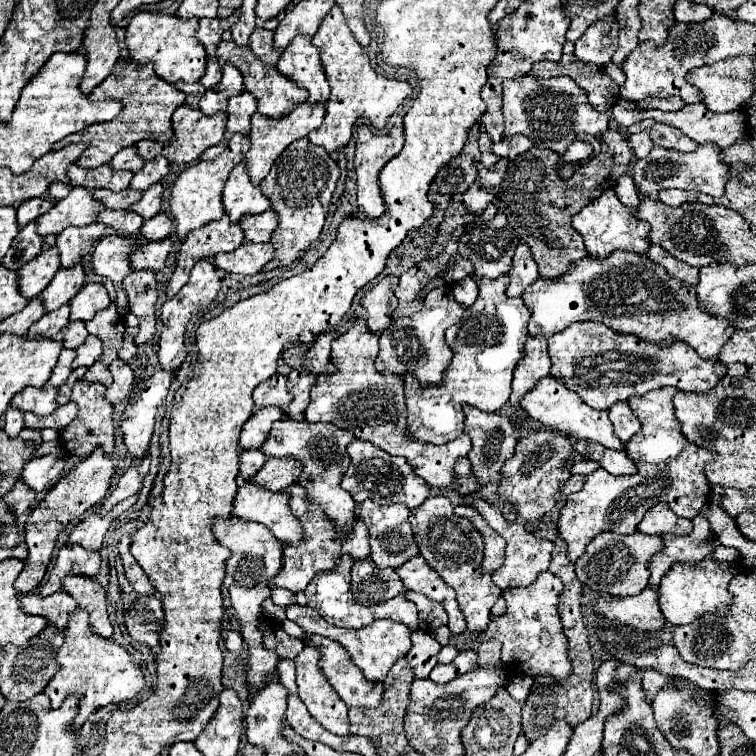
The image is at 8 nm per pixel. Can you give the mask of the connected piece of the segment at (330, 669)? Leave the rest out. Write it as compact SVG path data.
M306 635L306 643L314 643L322 649L320 669L348 707L374 709L380 703L384 685L374 685L372 681L368 681L362 671L350 661L346 649L340 643L320 635Z

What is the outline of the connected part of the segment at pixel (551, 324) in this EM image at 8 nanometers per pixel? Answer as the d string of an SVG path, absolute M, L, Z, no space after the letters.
M616 251L606 259L584 257L582 261L572 265L572 269L564 277L552 281L538 279L534 285L528 285L522 299L532 311L528 323L530 335L524 345L524 359L514 369L510 405L512 421L522 423L524 429L528 429L528 415L520 409L520 397L528 393L528 389L534 389L536 381L548 377L548 339L554 333L570 327L574 321L598 321L608 325L616 333L636 335L642 341L654 343L658 347L682 341L694 347L696 353L704 359L714 359L720 347L734 333L734 327L726 319L712 317L710 313L698 309L694 287L682 285L678 279L668 277L666 269L662 269L648 257L628 251Z

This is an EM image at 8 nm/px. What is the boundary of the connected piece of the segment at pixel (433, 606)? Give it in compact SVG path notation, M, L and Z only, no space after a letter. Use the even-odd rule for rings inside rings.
M408 591L408 599L418 605L418 621L420 621L422 631L430 633L448 623L448 615L440 603L432 601L420 593L414 593L414 591Z

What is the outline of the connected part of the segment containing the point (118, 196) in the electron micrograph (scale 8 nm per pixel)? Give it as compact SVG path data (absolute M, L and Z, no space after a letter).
M130 187L120 193L114 193L110 189L92 189L90 193L110 209L128 209L132 203L136 203L142 197L142 191L136 191Z

